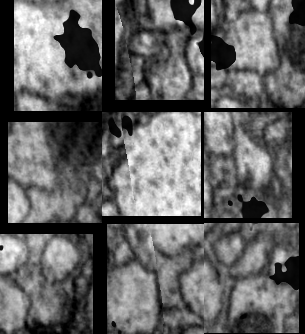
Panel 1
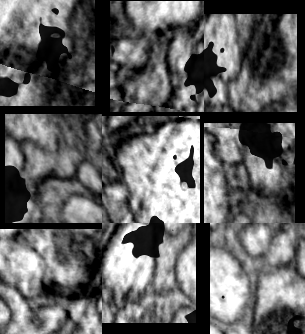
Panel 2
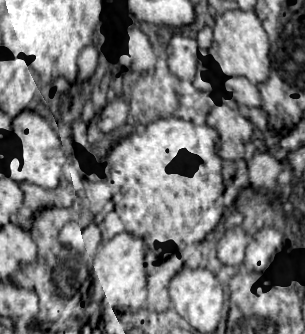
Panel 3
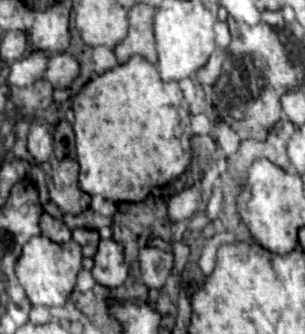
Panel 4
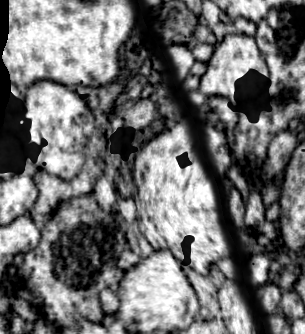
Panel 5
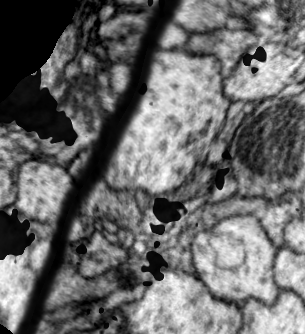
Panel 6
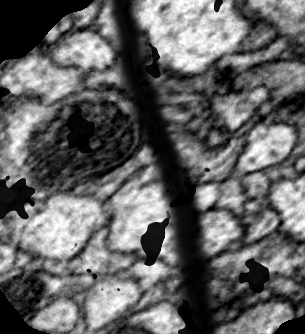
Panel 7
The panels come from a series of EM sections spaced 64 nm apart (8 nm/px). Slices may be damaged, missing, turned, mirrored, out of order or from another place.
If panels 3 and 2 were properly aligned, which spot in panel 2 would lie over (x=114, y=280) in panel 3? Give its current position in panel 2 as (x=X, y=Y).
(x=125, y=268)

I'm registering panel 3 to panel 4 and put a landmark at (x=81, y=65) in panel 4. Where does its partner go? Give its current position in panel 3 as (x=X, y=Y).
(x=216, y=252)

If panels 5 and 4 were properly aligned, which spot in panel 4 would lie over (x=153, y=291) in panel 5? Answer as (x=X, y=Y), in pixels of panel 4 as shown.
(x=188, y=34)

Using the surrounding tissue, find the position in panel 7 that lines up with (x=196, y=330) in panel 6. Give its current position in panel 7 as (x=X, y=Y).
(x=181, y=3)

